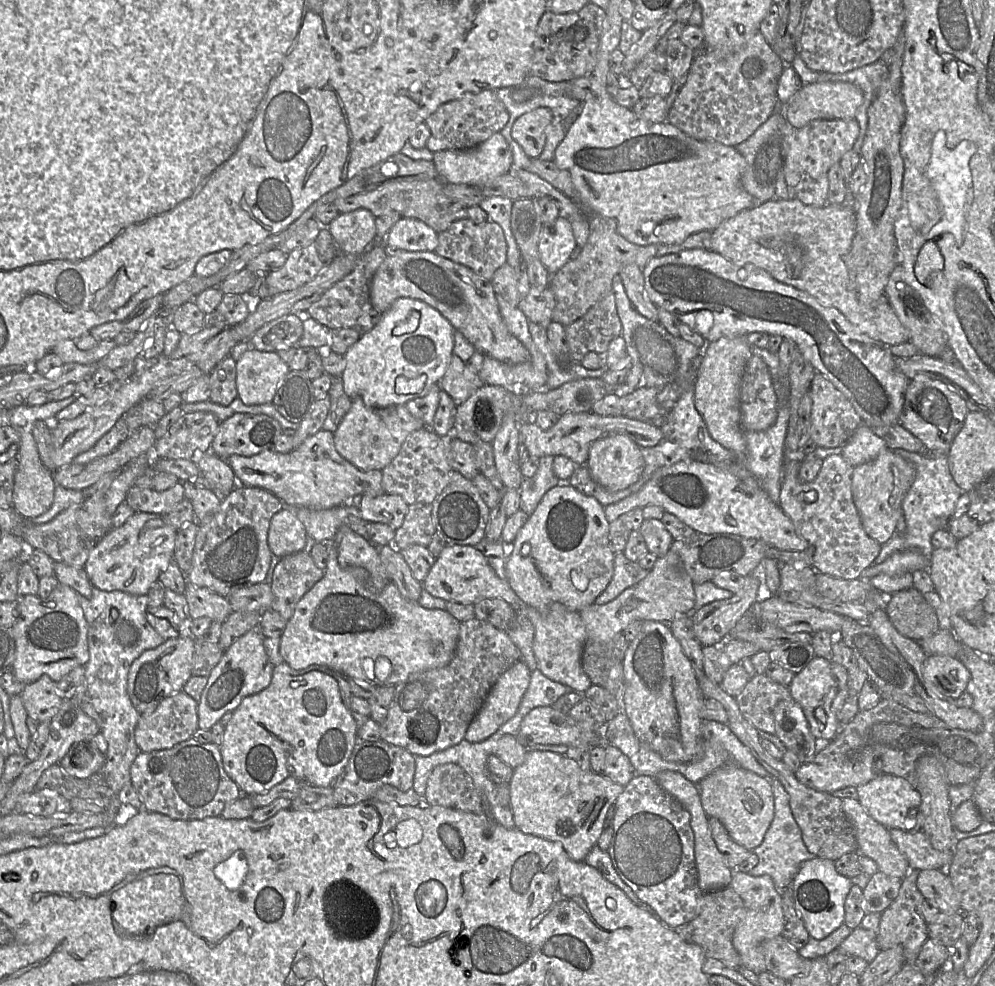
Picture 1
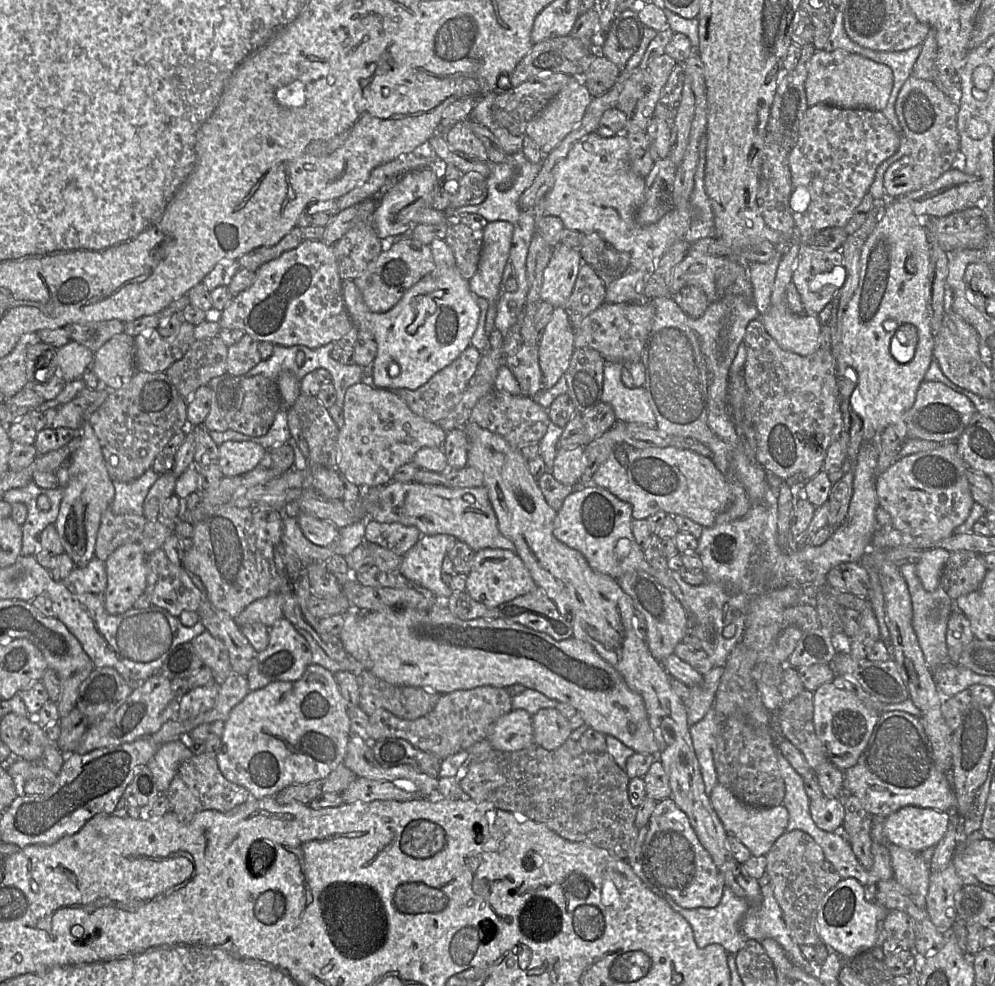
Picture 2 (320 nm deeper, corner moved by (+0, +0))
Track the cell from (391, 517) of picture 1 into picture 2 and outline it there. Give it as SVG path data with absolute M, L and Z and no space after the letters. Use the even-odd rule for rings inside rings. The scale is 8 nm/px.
M365 520L365 541L378 544L389 551L404 556L420 540L422 533L415 527L398 522Z

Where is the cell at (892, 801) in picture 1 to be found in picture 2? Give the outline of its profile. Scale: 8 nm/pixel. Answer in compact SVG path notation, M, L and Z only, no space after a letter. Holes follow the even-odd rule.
M905 806L885 817L883 834L887 843L921 853L939 843L947 831L949 819L949 812Z

